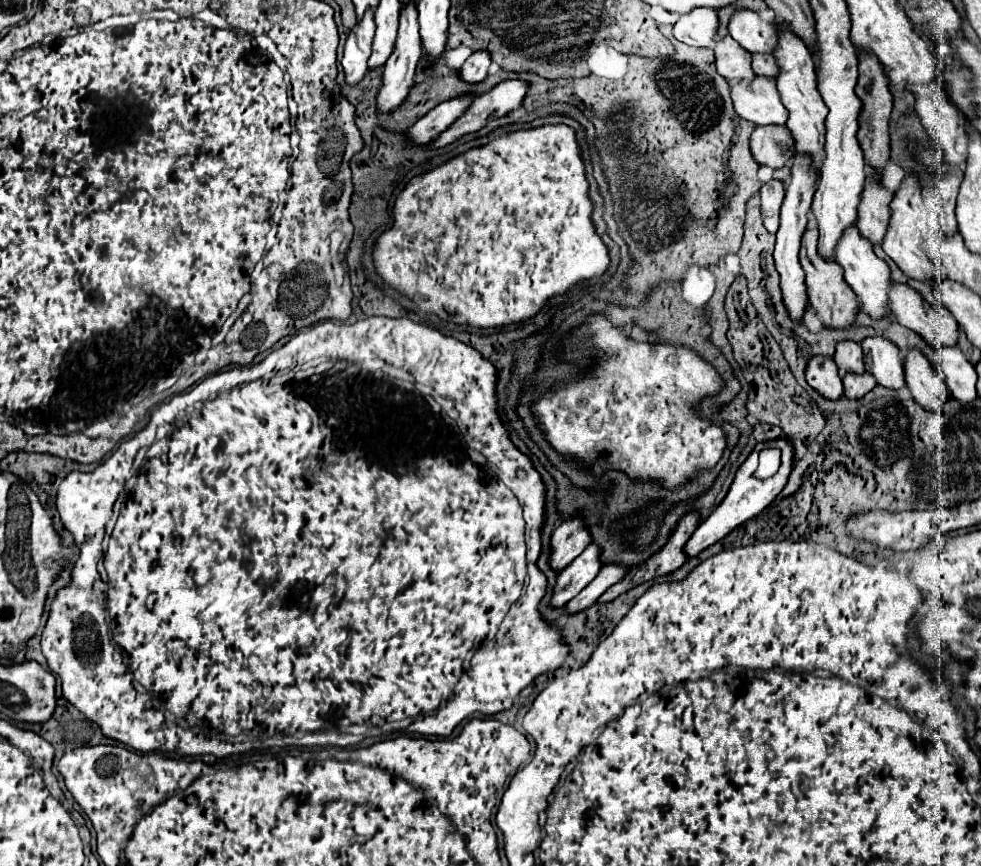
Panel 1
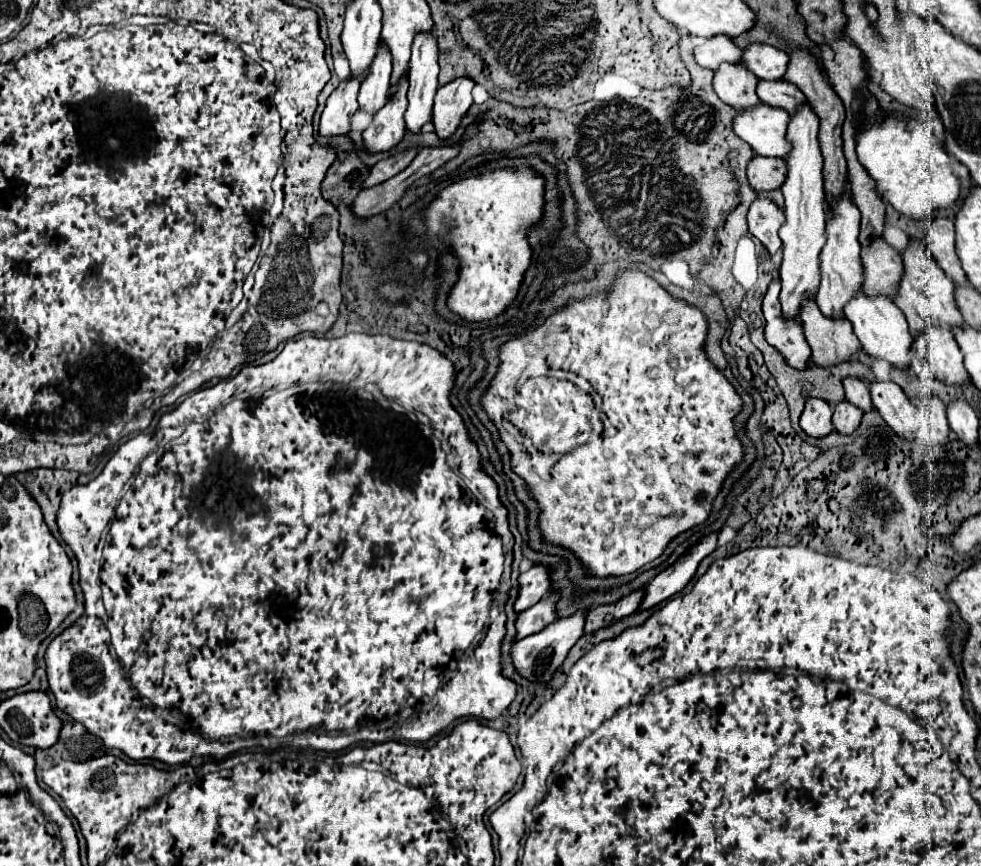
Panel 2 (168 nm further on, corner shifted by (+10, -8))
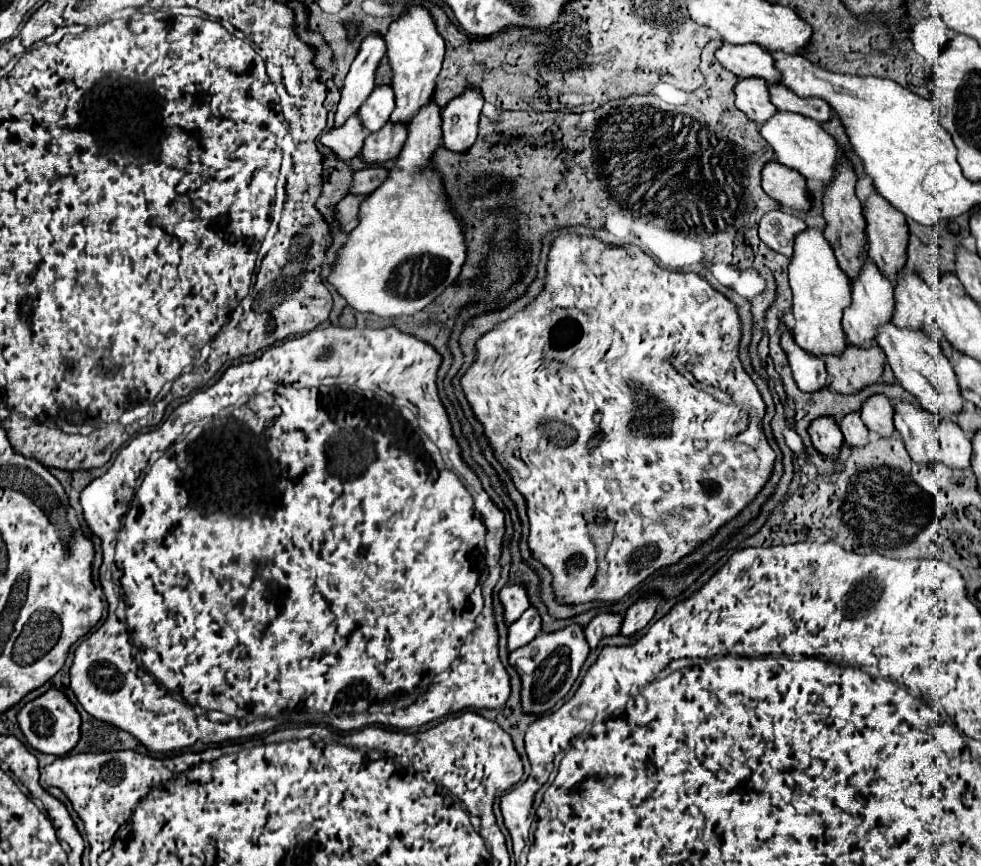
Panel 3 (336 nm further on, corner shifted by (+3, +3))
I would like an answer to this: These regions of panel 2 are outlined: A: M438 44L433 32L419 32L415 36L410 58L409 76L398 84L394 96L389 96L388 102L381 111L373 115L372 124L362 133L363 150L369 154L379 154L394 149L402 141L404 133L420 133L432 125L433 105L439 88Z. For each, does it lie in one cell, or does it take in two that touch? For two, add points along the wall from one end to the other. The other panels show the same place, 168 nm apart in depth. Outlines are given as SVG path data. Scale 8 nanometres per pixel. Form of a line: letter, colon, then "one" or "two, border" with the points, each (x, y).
A: two, border (406, 77), (408, 86), (406, 89), (407, 106), (404, 111), (404, 126), (407, 131)

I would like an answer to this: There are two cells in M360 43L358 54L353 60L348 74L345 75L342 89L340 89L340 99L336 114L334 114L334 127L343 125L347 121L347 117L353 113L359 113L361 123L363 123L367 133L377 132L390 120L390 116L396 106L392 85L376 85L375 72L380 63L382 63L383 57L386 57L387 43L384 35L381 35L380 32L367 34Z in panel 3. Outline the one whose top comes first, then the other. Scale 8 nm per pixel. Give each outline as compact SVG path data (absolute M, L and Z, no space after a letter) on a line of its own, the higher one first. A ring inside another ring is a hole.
M371 32L361 40L361 46L351 69L345 75L342 89L340 89L340 99L335 115L334 127L343 125L347 117L353 113L358 113L361 104L367 99L376 85L375 72L386 57L387 43L384 35L380 32Z
M375 85L375 88L369 93L358 110L361 123L363 123L367 133L380 130L390 120L395 106L392 85Z

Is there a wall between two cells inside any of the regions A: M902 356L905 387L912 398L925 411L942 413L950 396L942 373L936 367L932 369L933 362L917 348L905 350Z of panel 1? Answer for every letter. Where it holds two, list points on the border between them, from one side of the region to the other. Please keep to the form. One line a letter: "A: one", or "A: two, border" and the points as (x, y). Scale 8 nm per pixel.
A: one

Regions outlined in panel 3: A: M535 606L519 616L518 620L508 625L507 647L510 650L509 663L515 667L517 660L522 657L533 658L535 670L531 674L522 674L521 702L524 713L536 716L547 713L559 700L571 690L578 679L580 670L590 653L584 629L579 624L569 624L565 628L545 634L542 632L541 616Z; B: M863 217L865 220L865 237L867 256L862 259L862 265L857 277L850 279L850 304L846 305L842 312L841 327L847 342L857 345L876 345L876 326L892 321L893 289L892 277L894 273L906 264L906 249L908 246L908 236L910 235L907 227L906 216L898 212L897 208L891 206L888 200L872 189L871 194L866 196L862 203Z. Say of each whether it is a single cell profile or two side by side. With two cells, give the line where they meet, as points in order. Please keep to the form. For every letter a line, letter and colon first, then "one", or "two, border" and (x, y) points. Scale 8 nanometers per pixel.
A: two, border (541, 632), (537, 633), (527, 643), (516, 647), (510, 652)
B: two, border (866, 256), (878, 268), (890, 280)

